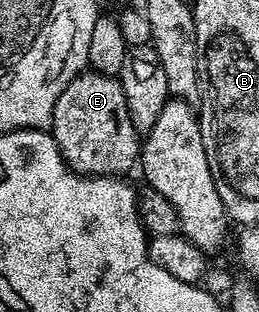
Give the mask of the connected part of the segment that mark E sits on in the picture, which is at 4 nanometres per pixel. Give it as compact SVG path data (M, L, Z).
M83 72L77 74L60 92L54 115L48 127L56 144L77 174L88 178L126 176L140 162L140 132L132 124L124 88L112 74Z

